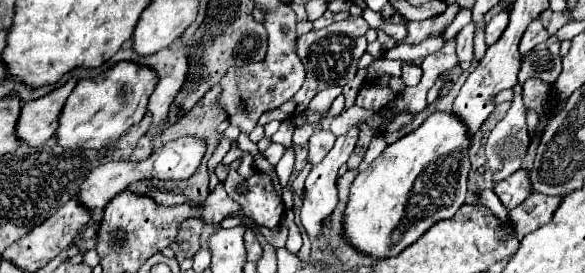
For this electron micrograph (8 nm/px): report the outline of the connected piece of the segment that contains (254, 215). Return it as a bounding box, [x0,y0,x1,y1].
[233,170,285,228]

